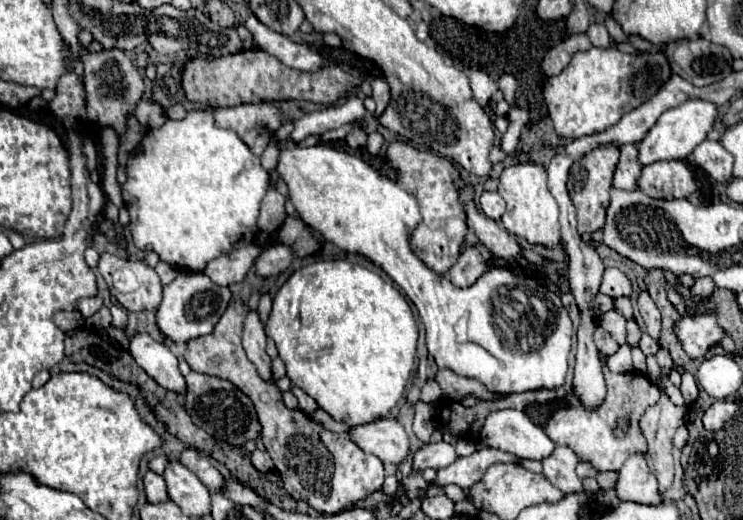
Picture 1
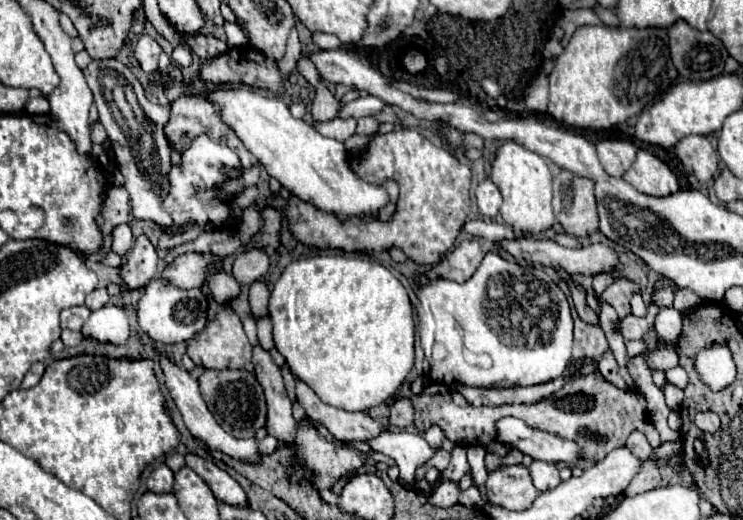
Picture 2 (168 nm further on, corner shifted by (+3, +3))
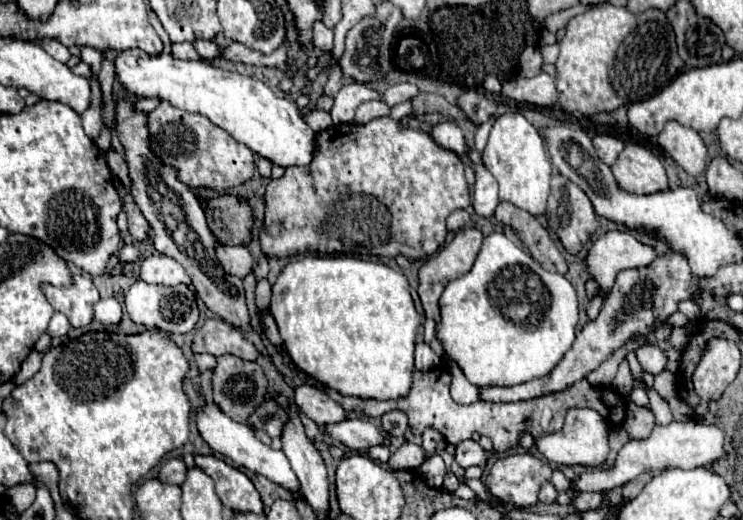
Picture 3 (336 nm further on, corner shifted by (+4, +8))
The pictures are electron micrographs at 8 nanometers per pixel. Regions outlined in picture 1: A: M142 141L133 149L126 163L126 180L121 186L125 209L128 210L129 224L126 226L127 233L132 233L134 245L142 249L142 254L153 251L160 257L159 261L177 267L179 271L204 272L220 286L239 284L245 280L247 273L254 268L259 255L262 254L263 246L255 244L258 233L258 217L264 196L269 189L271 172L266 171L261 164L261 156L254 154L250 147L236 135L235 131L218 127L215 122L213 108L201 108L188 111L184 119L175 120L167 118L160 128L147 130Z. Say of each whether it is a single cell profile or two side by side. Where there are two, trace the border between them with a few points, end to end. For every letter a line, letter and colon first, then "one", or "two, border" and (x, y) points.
A: two, border (254, 244), (222, 254), (215, 258), (204, 271)

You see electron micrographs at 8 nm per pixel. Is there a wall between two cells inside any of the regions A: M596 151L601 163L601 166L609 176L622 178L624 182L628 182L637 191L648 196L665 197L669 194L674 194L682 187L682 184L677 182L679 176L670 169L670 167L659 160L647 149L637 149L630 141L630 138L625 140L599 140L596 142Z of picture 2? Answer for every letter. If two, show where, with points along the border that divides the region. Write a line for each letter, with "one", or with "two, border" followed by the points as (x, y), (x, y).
A: two, border (637, 149), (633, 161), (622, 174), (622, 177)

